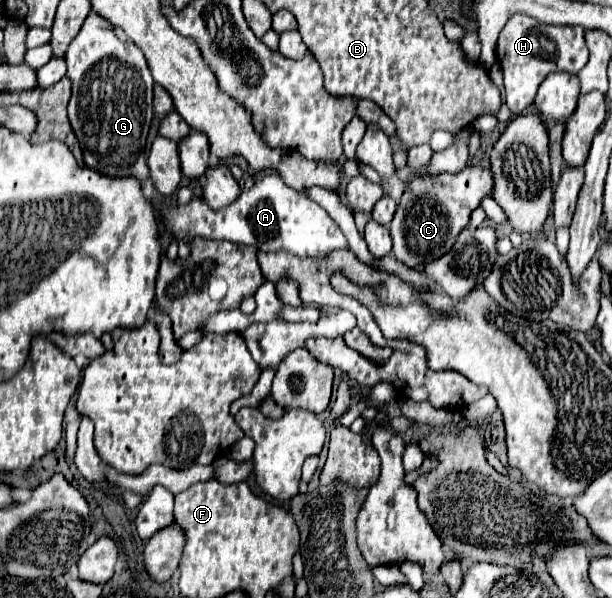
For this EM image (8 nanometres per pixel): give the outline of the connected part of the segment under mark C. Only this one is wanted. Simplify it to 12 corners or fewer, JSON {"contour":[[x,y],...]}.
{"contour":[[492,172],[412,180],[388,228],[412,270],[452,250]]}

